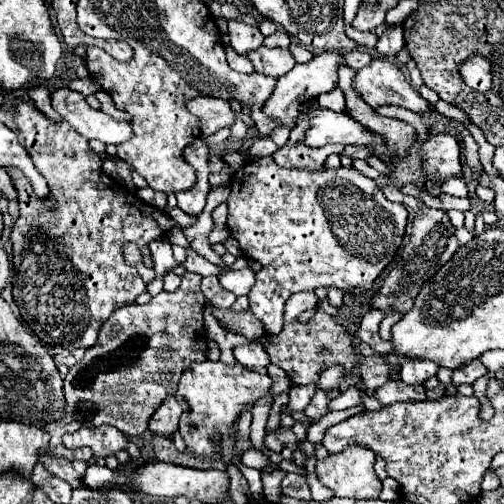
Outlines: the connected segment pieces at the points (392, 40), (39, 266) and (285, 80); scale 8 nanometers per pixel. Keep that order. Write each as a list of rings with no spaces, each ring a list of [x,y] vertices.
[[[391,25],[377,41],[377,51],[385,57],[391,57],[391,55],[397,55],[397,51],[401,51],[405,45],[403,41],[403,29],[401,25]]]
[[[21,103],[15,111],[15,123],[19,127],[19,141],[23,141],[23,147],[29,151],[35,167],[47,179],[51,197],[57,201],[57,207],[55,211],[47,211],[45,201],[35,197],[23,173],[17,169],[9,169],[9,175],[19,193],[21,211],[21,217],[15,221],[11,233],[15,269],[15,275],[11,279],[13,299],[23,315],[23,321],[41,339],[41,343],[45,343],[45,347],[87,349],[97,341],[97,327],[101,327],[101,323],[107,321],[115,309],[135,303],[135,299],[147,291],[147,283],[143,283],[143,279],[137,275],[137,269],[129,267],[123,261],[123,243],[137,243],[143,251],[143,263],[147,267],[153,267],[149,243],[165,235],[173,225],[173,219],[157,207],[143,203],[125,187],[105,181],[107,175],[101,169],[99,155],[91,151],[89,141],[75,133],[75,129],[71,129],[71,125],[67,125],[65,121],[57,125],[49,121],[41,111],[37,111],[33,103]]]
[[[327,51],[327,53],[319,53],[315,55],[309,63],[303,63],[303,65],[295,65],[287,75],[279,77],[277,79],[277,87],[271,95],[271,99],[267,101],[267,115],[279,123],[279,127],[271,133],[271,139],[277,143],[277,145],[285,145],[287,139],[289,139],[289,133],[291,129],[295,127],[295,121],[299,117],[299,109],[301,109],[301,103],[307,99],[307,97],[317,97],[321,93],[329,93],[337,87],[337,81],[339,81],[339,65],[345,65],[343,61],[343,53],[337,53],[337,51]]]

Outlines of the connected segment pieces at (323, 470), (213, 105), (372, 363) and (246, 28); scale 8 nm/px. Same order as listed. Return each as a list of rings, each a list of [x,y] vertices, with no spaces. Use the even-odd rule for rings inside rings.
[[[351,445],[339,455],[329,455],[317,461],[317,479],[329,487],[335,497],[377,499],[381,481],[373,473],[375,453],[371,449]]]
[[[195,97],[187,103],[187,107],[201,121],[203,137],[207,137],[223,127],[231,127],[235,121],[235,113],[233,113],[231,105],[223,99]]]
[[[369,355],[359,361],[359,375],[367,385],[367,395],[375,397],[375,391],[387,383],[391,367],[385,361],[385,355]]]
[[[229,21],[229,37],[231,37],[231,47],[239,55],[247,55],[263,45],[263,35],[257,27],[239,23],[239,21]]]

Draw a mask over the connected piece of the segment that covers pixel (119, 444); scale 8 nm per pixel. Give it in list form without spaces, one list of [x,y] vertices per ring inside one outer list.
[[[101,425],[95,429],[79,429],[75,433],[67,433],[63,437],[63,445],[67,449],[77,449],[77,447],[89,447],[93,451],[93,457],[109,457],[115,455],[121,449],[127,449],[129,439],[119,433],[119,429],[111,425]]]

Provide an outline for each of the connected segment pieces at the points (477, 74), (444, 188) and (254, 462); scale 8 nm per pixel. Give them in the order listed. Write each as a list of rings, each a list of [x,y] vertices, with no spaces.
[[[471,55],[469,59],[463,61],[463,65],[459,65],[459,73],[465,81],[465,85],[469,85],[471,89],[485,93],[487,89],[491,89],[491,63],[483,57],[483,55]]]
[[[451,178],[445,181],[441,186],[441,192],[461,198],[469,197],[467,186],[460,178]]]
[[[253,448],[243,454],[241,462],[245,466],[257,469],[259,471],[262,471],[264,468],[271,468],[269,458],[262,452]]]

